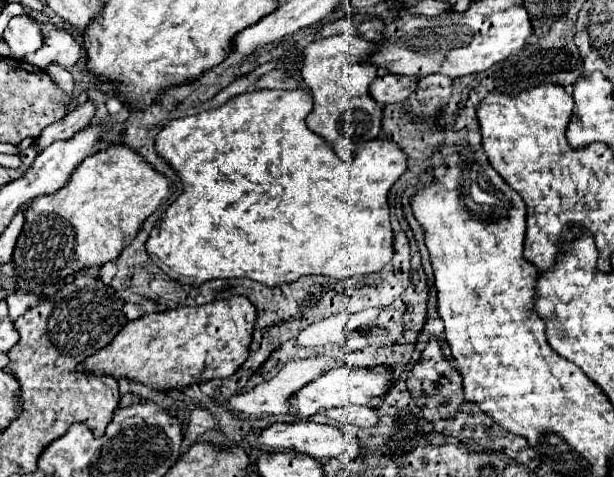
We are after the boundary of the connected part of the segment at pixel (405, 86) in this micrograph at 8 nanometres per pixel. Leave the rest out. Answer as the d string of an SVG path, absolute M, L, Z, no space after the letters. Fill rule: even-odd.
M387 73L383 77L377 77L369 91L371 97L381 103L381 105L389 105L389 103L397 103L407 99L415 89L417 89L417 77L403 77L403 75L393 75Z

